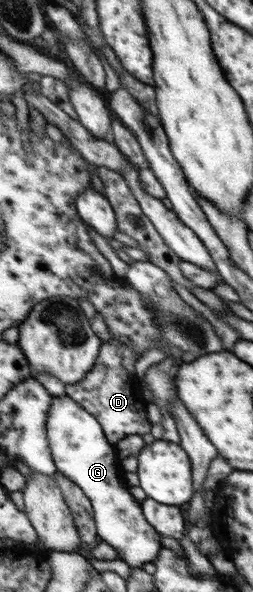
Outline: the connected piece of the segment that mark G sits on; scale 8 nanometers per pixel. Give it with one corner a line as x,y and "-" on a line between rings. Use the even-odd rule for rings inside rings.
65,394
55,396
52,400
45,428
56,470
80,486
90,498
99,538
113,546
119,554
117,558
124,560
133,568
137,566
137,569
142,569
145,562
153,563
163,547
160,533
147,522
141,510
141,503
131,495
129,485
125,482
125,472
120,464
121,458
117,456
114,446
107,441
97,419

